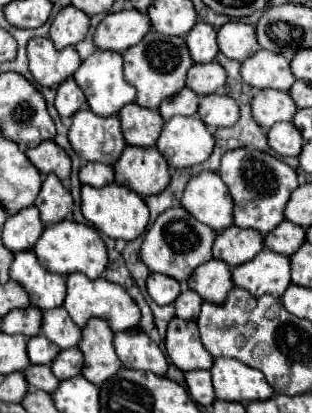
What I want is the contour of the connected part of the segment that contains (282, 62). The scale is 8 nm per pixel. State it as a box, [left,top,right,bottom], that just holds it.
[241,48,295,90]

